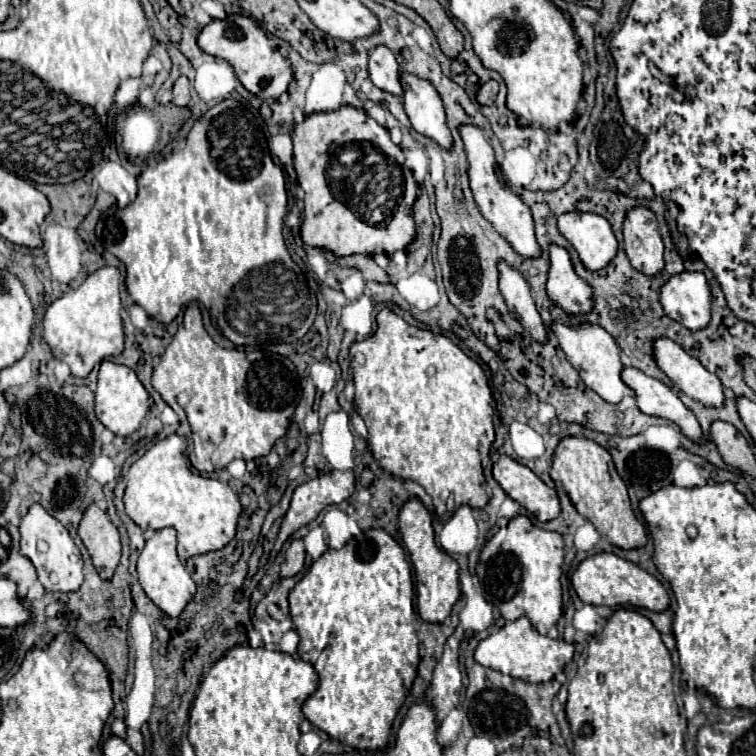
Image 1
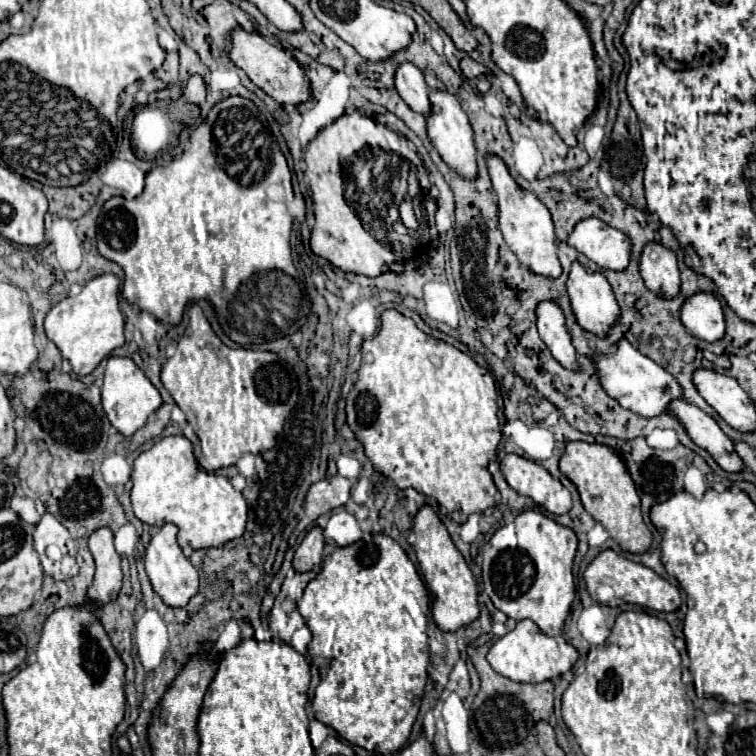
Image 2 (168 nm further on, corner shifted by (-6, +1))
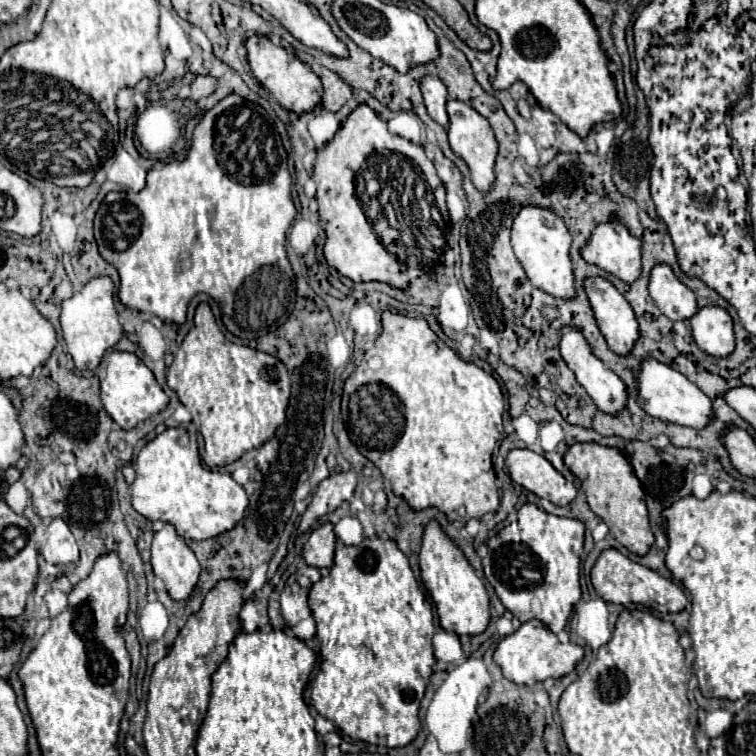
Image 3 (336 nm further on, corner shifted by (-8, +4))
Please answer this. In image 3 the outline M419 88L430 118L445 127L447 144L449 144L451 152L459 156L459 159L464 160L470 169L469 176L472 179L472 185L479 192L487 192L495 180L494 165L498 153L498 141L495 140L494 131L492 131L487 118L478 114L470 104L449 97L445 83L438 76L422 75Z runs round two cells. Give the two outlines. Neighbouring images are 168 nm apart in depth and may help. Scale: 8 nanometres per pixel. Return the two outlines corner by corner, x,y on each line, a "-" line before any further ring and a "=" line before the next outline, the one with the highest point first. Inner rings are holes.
426,74
420,77
419,88
430,118
442,127
447,126
449,118
445,105
449,94
445,83
438,76
=
449,97
445,107
449,118
448,124
445,126
447,144
449,144
451,152
459,156
459,159
464,160
466,166
470,169
469,176
472,179
472,185
479,192
487,192
495,180
494,165
498,153
498,141
495,140
494,131
492,131
487,118
478,114
466,102

